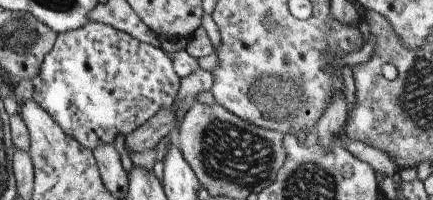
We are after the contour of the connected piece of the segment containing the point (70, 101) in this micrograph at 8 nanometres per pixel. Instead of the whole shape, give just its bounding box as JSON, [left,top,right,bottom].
[31,22,181,151]

